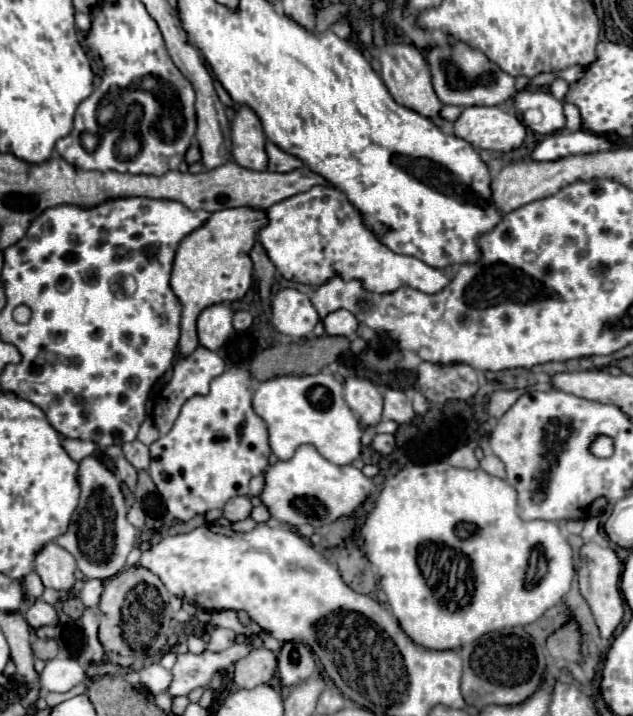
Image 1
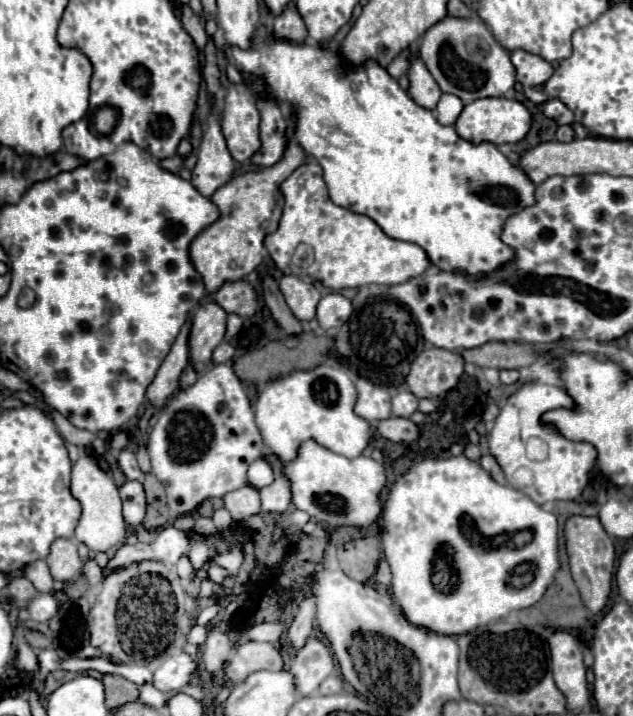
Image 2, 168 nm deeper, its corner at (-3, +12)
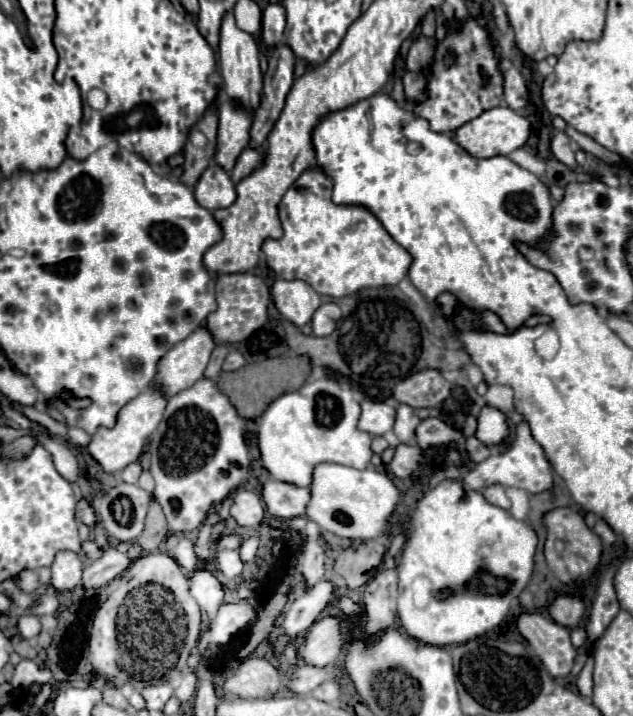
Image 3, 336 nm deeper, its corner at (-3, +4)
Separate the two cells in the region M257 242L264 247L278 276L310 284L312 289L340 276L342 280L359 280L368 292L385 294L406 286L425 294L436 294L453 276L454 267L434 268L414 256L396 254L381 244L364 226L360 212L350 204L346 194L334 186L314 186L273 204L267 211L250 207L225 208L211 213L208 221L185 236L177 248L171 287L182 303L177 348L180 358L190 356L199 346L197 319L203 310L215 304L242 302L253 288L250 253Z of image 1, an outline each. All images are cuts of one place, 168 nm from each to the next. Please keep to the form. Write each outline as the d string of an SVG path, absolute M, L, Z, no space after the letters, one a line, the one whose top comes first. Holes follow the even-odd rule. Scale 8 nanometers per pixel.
M317 185L273 204L267 209L267 220L268 225L259 230L257 241L264 247L278 276L299 284L310 284L312 289L340 276L342 280L359 280L368 292L385 294L406 286L425 294L436 294L452 280L454 267L434 268L414 256L396 254L381 244L374 233L364 226L360 212L350 204L346 194L334 186Z
M238 207L213 212L204 225L180 242L171 272L171 287L182 303L181 334L177 355L190 356L198 348L197 319L199 314L215 304L242 302L255 284L250 253L257 243L259 230L268 225L264 209Z

